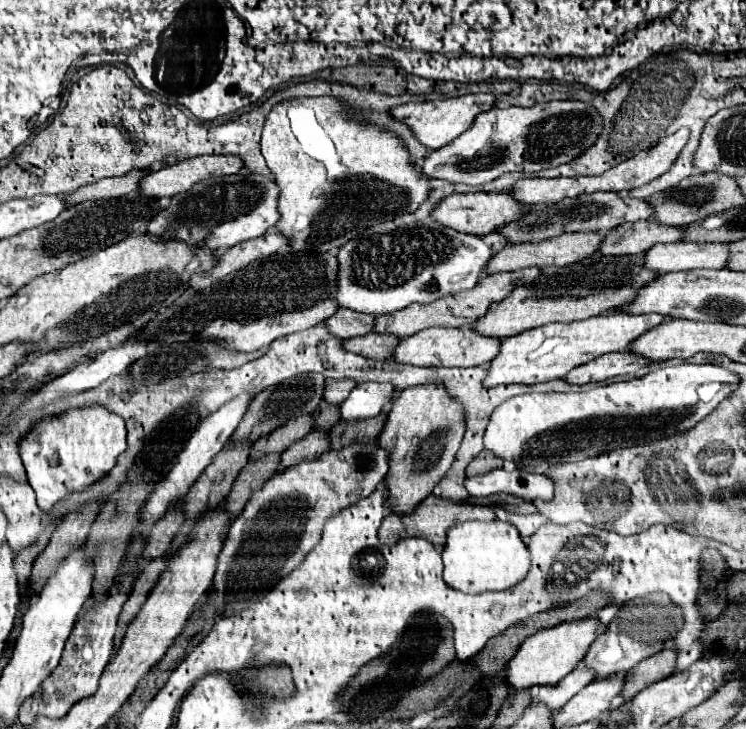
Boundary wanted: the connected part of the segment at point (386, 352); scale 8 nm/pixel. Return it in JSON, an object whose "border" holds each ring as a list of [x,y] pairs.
{"border":[[[369,333],[353,339],[341,341],[345,351],[357,353],[361,357],[369,359],[389,359],[393,347],[399,343],[399,337],[395,335],[379,335],[379,333]]]}

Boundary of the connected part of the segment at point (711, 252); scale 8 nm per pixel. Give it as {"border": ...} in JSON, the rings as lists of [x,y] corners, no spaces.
{"border":[[[665,243],[643,253],[643,265],[655,273],[689,269],[723,269],[727,265],[727,245],[715,243]]]}

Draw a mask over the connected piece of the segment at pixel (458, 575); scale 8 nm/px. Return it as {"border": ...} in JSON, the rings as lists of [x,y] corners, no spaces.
{"border":[[[467,521],[449,529],[443,565],[443,579],[451,587],[469,595],[481,595],[489,591],[507,591],[521,583],[529,573],[531,555],[515,525],[503,521]]]}

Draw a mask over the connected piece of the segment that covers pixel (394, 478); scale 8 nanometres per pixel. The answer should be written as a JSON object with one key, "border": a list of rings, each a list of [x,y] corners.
{"border":[[[419,385],[399,393],[393,399],[385,429],[377,437],[377,447],[391,453],[389,471],[385,475],[385,485],[389,489],[387,499],[409,499],[409,507],[417,507],[425,501],[449,471],[463,431],[463,407],[445,393],[443,385]]]}

